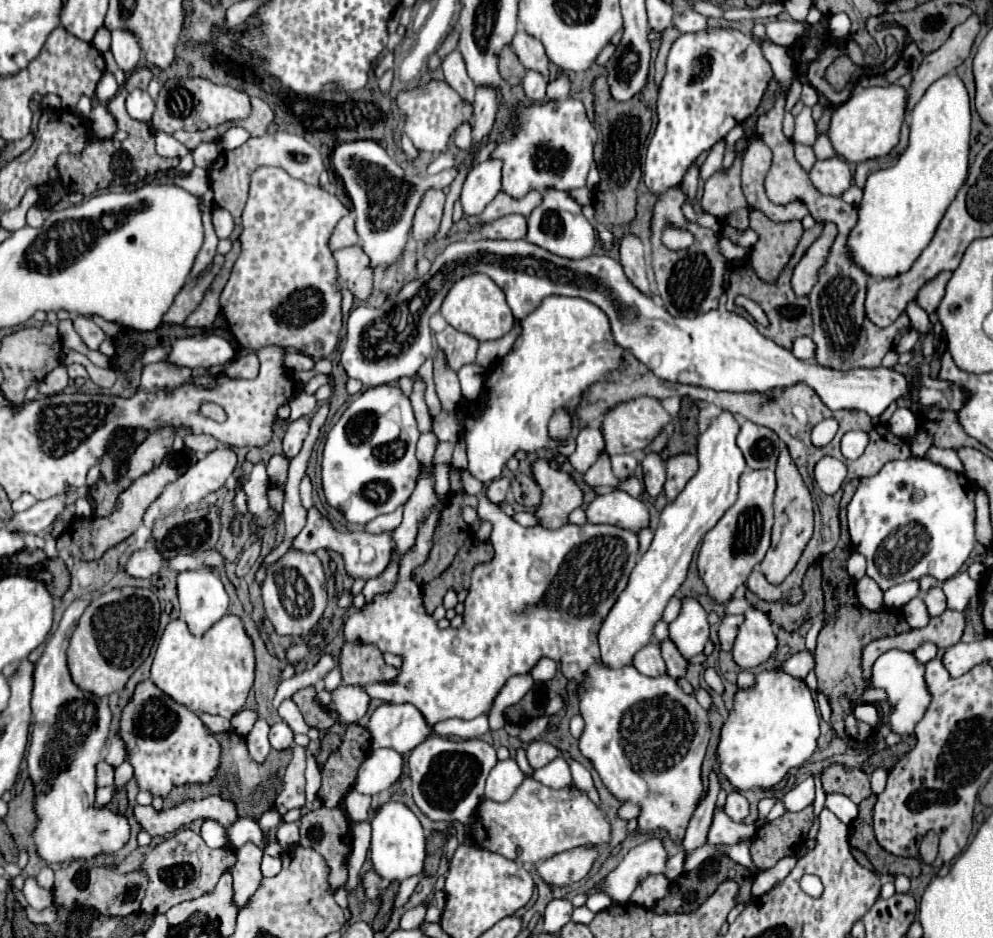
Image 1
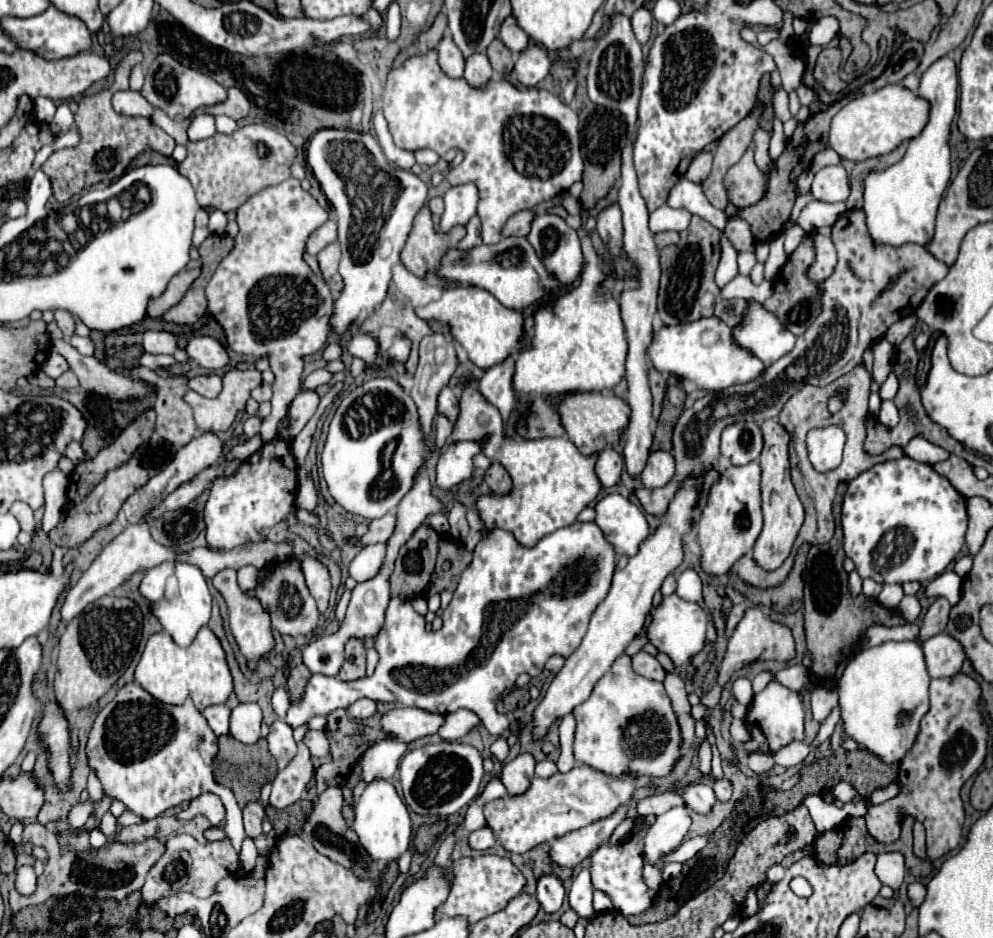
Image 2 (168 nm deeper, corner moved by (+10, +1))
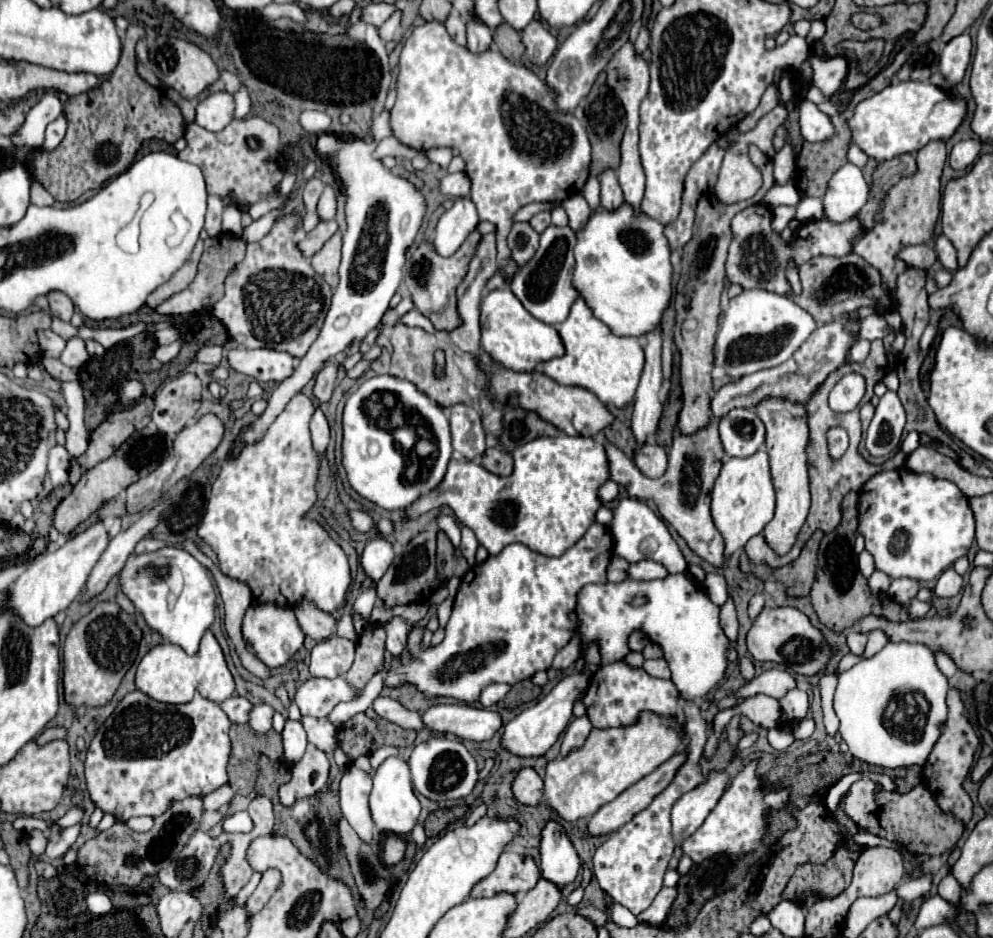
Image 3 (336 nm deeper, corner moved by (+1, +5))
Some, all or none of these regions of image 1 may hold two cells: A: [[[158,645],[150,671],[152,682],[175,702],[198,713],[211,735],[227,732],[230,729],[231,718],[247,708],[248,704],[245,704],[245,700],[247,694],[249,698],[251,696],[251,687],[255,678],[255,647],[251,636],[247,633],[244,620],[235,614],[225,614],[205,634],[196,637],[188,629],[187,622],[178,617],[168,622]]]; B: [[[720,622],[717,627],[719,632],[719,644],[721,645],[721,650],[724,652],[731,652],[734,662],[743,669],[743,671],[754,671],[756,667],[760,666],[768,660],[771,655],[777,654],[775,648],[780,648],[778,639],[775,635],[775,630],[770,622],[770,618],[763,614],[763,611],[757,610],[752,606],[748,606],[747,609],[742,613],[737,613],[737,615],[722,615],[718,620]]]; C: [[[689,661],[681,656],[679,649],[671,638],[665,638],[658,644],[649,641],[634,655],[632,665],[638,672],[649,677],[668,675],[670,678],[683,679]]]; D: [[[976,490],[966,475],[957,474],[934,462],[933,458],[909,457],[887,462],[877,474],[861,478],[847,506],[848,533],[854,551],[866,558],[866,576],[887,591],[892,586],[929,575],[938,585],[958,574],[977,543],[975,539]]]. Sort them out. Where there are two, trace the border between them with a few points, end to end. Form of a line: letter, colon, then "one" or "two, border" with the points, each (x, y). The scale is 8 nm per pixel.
A: two, border (199, 714), (206, 712), (221, 715), (229, 721)
B: two, border (742, 612), (743, 620), (737, 630), (731, 650)
C: two, border (659, 644), (659, 651), (667, 674)
D: one

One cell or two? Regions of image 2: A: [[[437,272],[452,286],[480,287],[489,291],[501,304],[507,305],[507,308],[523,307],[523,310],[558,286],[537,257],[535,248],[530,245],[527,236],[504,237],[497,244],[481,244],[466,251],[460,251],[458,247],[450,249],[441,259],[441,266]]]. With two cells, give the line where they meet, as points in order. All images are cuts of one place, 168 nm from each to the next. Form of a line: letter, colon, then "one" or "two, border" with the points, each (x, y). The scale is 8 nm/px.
A: one

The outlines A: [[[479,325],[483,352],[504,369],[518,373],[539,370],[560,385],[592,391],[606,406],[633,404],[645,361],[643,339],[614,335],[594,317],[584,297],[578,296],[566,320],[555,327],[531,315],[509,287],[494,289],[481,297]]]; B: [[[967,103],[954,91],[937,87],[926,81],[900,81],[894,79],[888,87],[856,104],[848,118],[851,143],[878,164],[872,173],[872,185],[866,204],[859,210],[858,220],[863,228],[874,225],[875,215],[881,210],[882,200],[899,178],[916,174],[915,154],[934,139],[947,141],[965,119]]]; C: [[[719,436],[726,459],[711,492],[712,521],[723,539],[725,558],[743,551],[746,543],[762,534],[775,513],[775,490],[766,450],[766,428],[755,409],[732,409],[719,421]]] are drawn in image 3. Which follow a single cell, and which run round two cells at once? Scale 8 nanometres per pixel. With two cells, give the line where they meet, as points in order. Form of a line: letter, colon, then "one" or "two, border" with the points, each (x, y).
A: two, border (556, 327), (564, 352), (559, 356), (544, 360), (537, 369)
B: two, border (914, 154), (903, 152), (878, 162)
C: two, border (763, 447), (745, 457), (732, 456), (726, 458)

